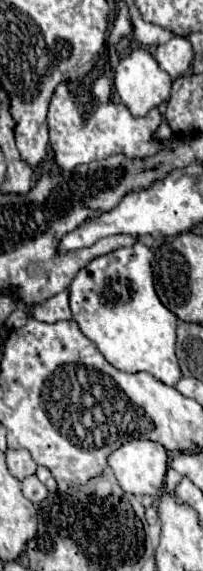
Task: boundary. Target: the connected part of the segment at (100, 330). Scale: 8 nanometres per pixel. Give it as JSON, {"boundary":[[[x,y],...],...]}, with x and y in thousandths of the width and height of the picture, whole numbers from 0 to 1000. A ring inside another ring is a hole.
{"boundary":[[[695,422],[468,450],[369,482],[340,503],[350,545],[409,587],[478,604],[567,646],[714,650],[813,674],[862,674],[892,664],[862,625],[872,559],[764,513],[744,454],[754,443]]]}

